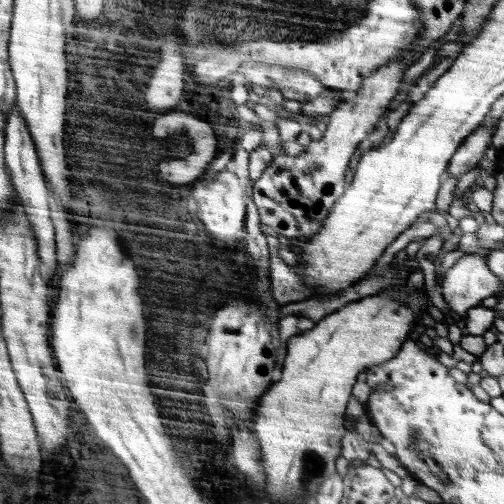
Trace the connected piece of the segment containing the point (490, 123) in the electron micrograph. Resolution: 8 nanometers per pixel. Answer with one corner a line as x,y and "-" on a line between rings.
486,117
486,122
482,123
482,127
474,131
474,135
465,139
465,143
458,148
457,154
449,164
448,172
446,172
448,175
460,178
461,174
468,173
476,167
492,143
492,136
496,132
498,121

